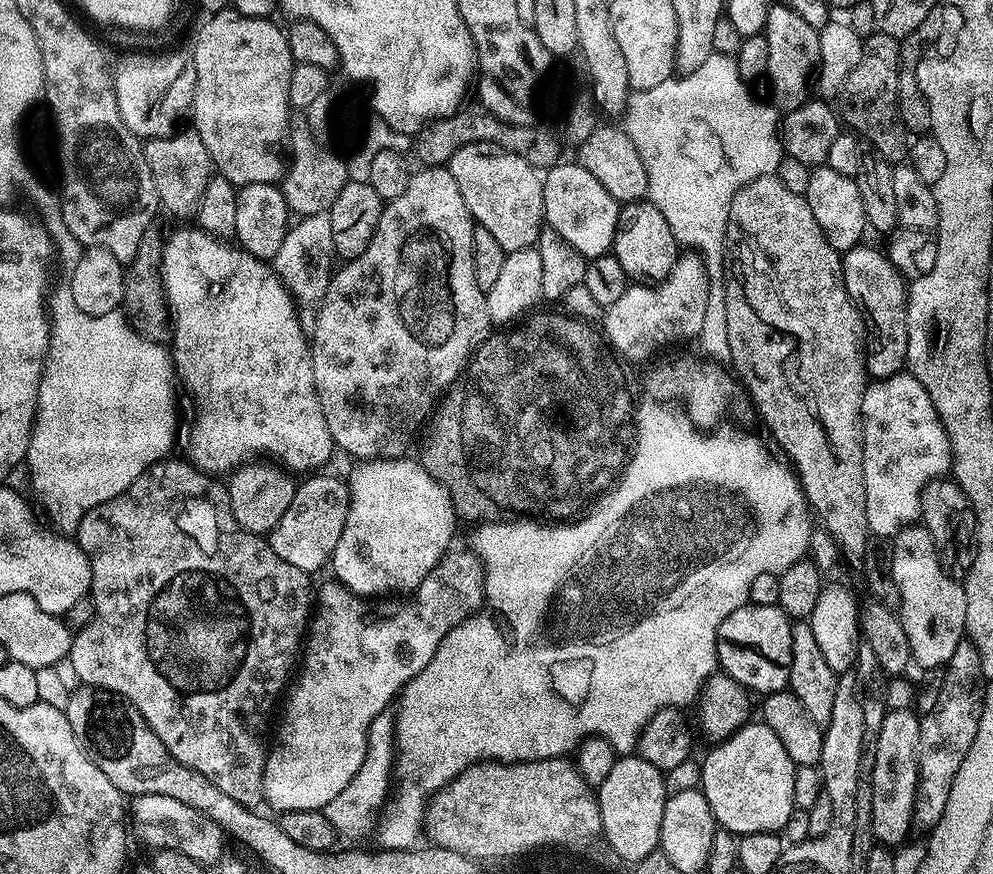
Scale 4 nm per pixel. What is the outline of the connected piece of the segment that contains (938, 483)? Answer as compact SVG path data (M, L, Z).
M937 478L929 481L920 495L920 520L930 538L934 538L934 546L948 575L963 581L976 557L974 543L976 515L972 504L968 501L968 495L963 492L955 479Z

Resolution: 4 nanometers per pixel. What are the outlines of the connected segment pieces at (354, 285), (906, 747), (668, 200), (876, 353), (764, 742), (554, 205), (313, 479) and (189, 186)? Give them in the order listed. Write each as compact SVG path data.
M424 166L412 172L410 182L403 194L387 201L378 218L378 226L374 230L374 238L370 238L370 246L358 254L358 258L341 263L340 269L332 276L324 296L319 301L317 310L317 326L310 337L312 369L318 402L322 406L322 414L326 414L326 426L332 435L332 443L337 449L349 452L356 458L400 458L405 455L408 443L421 431L434 405L442 393L452 385L457 376L464 370L464 365L472 358L474 349L482 343L490 332L490 321L486 310L486 293L478 286L474 278L474 262L472 261L472 230L474 221L468 212L466 198L462 198L462 190L458 190L458 182L454 182L454 174L446 166Z
M911 707L887 711L881 730L874 736L877 746L873 774L873 824L870 832L884 846L900 846L909 837L912 810L916 801L918 779L918 749L920 746L920 716Z
M712 51L710 58L706 58L706 62L698 66L698 70L661 82L650 90L633 91L622 113L624 133L630 138L630 142L634 142L634 150L638 150L642 166L646 166L647 199L658 206L658 210L662 210L662 218L670 222L670 230L674 230L677 245L686 244L690 247L687 249L697 250L708 267L706 314L702 317L698 343L712 358L728 356L724 277L725 236L728 233L730 202L734 194L738 194L738 190L751 180L760 176L776 175L778 166L786 155L778 135L781 113L771 103L768 105L760 100L752 100L748 88L749 85L738 74L735 59L726 53Z
M861 242L842 256L844 285L864 317L866 372L869 377L893 376L908 359L908 294L906 281L887 255Z
M749 722L727 740L712 746L708 757L703 757L699 791L703 792L706 802L710 802L710 810L721 829L737 837L758 832L779 833L789 821L791 812L797 809L794 802L794 774L797 767L770 726L762 722Z
M578 162L571 163L553 164L543 173L545 225L553 228L558 234L562 234L562 238L566 238L566 242L570 242L570 246L574 246L574 250L578 250L578 254L586 258L609 255L614 242L621 205L610 194L610 190L606 190L606 186L602 186L602 182L598 182L598 178L590 174L590 170L586 170Z
M324 474L309 475L305 479L309 480L297 487L294 502L290 502L290 510L282 514L278 526L274 526L270 533L274 554L290 562L290 566L298 566L298 570L309 574L315 574L323 564L325 567L331 561L348 513L347 483L336 476L320 475Z
M194 130L187 131L177 131L165 137L153 137L144 147L161 207L178 218L190 218L195 215L209 178L214 172L212 159L202 143L202 138L199 138Z

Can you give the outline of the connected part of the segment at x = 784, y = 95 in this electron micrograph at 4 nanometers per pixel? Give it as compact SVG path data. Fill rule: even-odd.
M776 2L768 9L766 26L762 35L770 46L770 62L768 63L766 80L767 83L772 83L773 98L771 97L771 99L781 109L794 109L809 99L810 96L810 85L813 83L814 73L817 71L820 62L819 31L812 28L810 22L798 18L798 14L794 14L794 10Z

